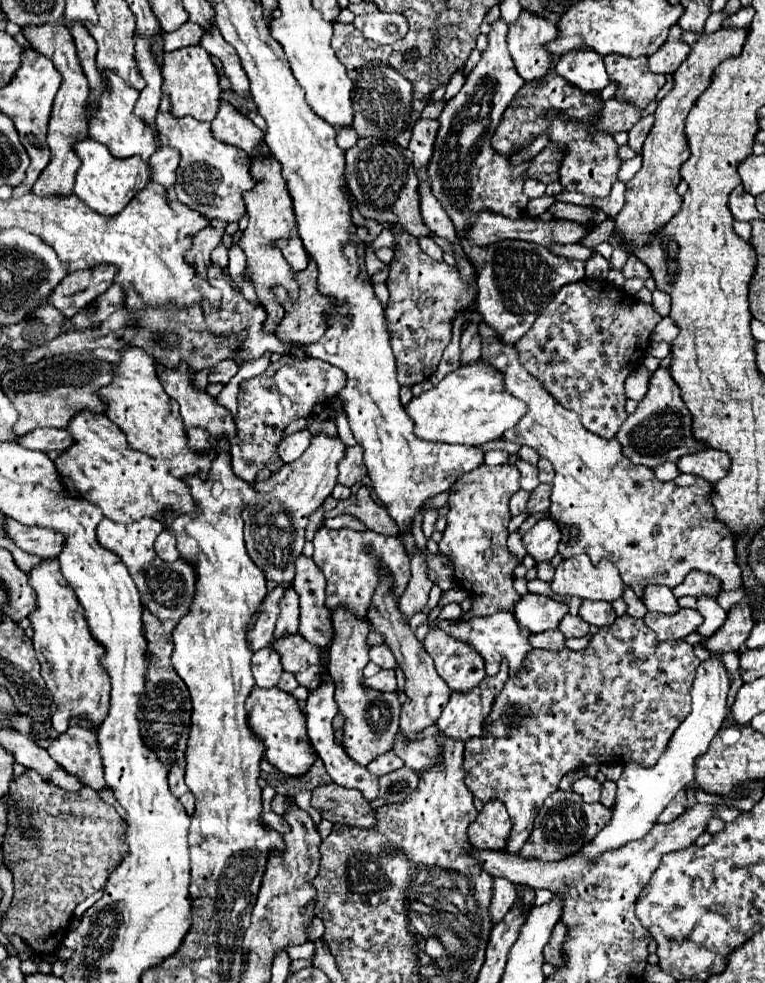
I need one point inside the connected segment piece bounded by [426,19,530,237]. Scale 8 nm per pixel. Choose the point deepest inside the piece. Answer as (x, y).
(466, 175)

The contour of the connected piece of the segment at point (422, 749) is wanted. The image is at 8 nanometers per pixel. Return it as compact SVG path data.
M426 737L422 739L422 743L410 743L410 747L398 747L398 743L392 749L400 759L404 759L404 763L414 769L414 771L424 771L434 767L440 747L436 737Z

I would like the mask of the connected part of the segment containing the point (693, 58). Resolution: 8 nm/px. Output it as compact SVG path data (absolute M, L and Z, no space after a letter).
M722 27L716 33L700 35L698 41L692 45L688 59L678 67L678 71L674 71L674 87L658 103L658 109L654 111L654 127L650 129L642 147L642 169L626 183L626 201L614 219L614 235L620 239L620 245L626 251L648 243L650 233L656 231L660 223L668 223L668 219L672 219L678 211L682 203L682 197L676 193L676 187L680 183L680 165L690 157L690 147L684 135L688 111L692 109L700 93L704 93L710 85L714 69L722 61L738 57L738 53L742 53L746 33L748 27Z

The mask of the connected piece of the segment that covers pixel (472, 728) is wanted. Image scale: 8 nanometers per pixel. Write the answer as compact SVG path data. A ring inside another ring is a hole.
M500 667L500 673L486 677L482 687L470 691L470 695L454 695L438 719L438 731L448 739L468 741L472 737L482 737L482 723L492 711L494 699L500 695L508 679L506 667Z

